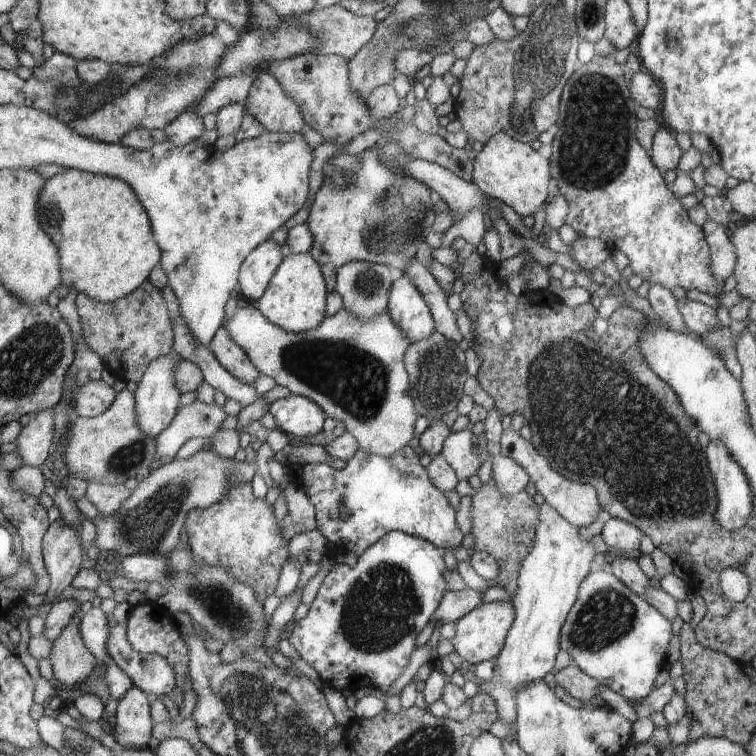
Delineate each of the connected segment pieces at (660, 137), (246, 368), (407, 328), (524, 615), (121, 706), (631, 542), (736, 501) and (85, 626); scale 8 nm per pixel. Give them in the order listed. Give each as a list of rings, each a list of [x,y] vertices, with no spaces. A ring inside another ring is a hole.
[[[664,125],[656,132],[652,150],[648,152],[653,155],[654,163],[657,164],[662,172],[677,169],[683,154],[678,142],[676,142],[674,132]]]
[[[225,327],[217,331],[216,337],[207,347],[216,360],[220,362],[220,365],[233,376],[236,376],[238,380],[242,380],[246,384],[253,384],[256,378],[261,375],[257,368],[253,366],[252,360],[234,342],[233,335]]]
[[[395,275],[387,310],[412,343],[429,338],[437,330],[429,302],[414,278]]]
[[[545,502],[541,505],[541,525],[537,527],[536,544],[521,568],[518,590],[513,596],[516,621],[506,638],[505,649],[498,654],[496,678],[475,684],[468,677],[463,687],[466,697],[474,698],[484,692],[494,698],[498,706],[500,722],[517,722],[517,691],[530,682],[543,680],[548,672],[553,673],[554,658],[561,649],[561,629],[570,610],[580,596],[581,584],[590,574],[590,564],[599,552],[591,540],[582,538],[580,526],[570,523],[556,507]]]
[[[133,686],[120,698],[114,713],[114,737],[119,748],[145,749],[152,736],[150,696]]]
[[[606,517],[600,535],[608,549],[615,548],[616,552],[632,552],[639,550],[645,532],[624,520]]]
[[[712,440],[708,444],[706,459],[709,460],[709,466],[713,472],[712,478],[717,483],[717,490],[719,491],[718,522],[725,527],[725,530],[736,531],[745,527],[748,520],[752,518],[752,514],[754,514],[754,496],[752,496],[752,488],[748,484],[748,478],[746,478],[744,470],[736,460],[732,459],[730,452],[724,446],[724,442],[718,440]]]
[[[91,608],[83,613],[80,622],[80,635],[90,654],[96,661],[107,659],[106,642],[108,641],[107,615],[100,608]]]

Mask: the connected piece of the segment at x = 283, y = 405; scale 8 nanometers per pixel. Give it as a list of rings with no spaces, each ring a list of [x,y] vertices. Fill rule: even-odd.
[[[288,394],[272,403],[268,410],[276,420],[277,428],[290,438],[316,438],[318,432],[323,432],[324,410],[310,398]]]

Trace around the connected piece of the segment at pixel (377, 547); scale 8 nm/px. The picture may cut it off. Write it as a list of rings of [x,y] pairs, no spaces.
[[[392,531],[386,534],[385,537],[378,541],[375,545],[370,546],[365,551],[365,554],[360,554],[358,562],[354,568],[350,566],[337,564],[330,570],[324,578],[320,590],[314,599],[314,602],[309,605],[309,612],[305,618],[302,618],[294,626],[292,634],[288,637],[288,641],[295,648],[302,660],[308,662],[318,673],[321,681],[325,686],[336,689],[341,693],[344,690],[350,690],[354,694],[358,689],[369,687],[374,689],[386,689],[392,685],[392,682],[402,674],[402,670],[408,666],[408,662],[412,660],[412,652],[414,652],[414,640],[416,636],[424,630],[424,626],[430,622],[430,618],[434,618],[440,606],[440,600],[444,595],[447,584],[442,584],[442,572],[444,572],[444,558],[440,556],[440,547],[434,548],[433,544],[425,539],[417,538],[413,535],[403,534],[399,531]]]

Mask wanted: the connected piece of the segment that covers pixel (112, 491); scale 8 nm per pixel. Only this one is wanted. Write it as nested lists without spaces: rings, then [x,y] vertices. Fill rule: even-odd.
[[[88,480],[85,497],[100,514],[108,516],[108,514],[114,514],[130,494],[132,491],[123,484],[108,485]]]

